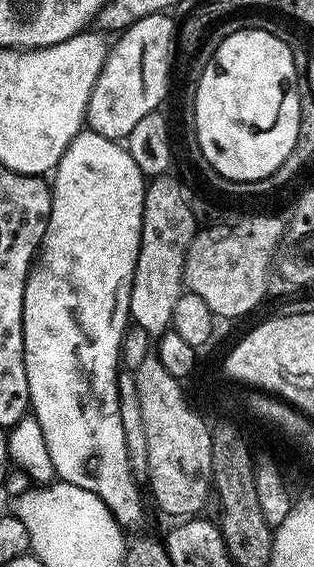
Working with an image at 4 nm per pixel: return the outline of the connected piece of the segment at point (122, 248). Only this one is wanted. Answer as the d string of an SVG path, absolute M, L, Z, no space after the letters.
M84 130L73 138L73 142L67 147L65 154L54 169L54 176L51 217L43 235L43 242L39 246L37 259L31 273L27 276L25 298L23 299L23 349L25 350L25 374L27 375L29 394L31 395L30 407L45 434L54 473L64 483L81 486L82 489L97 494L114 514L115 520L118 521L120 527L131 528L131 520L135 521L137 525L144 521L143 496L137 484L136 471L128 456L125 432L122 430L121 414L118 413L118 374L121 371L119 347L123 341L123 334L129 327L128 312L130 310L131 283L134 278L134 268L139 252L139 239L142 234L145 177L122 143L105 138L101 134L90 130Z

